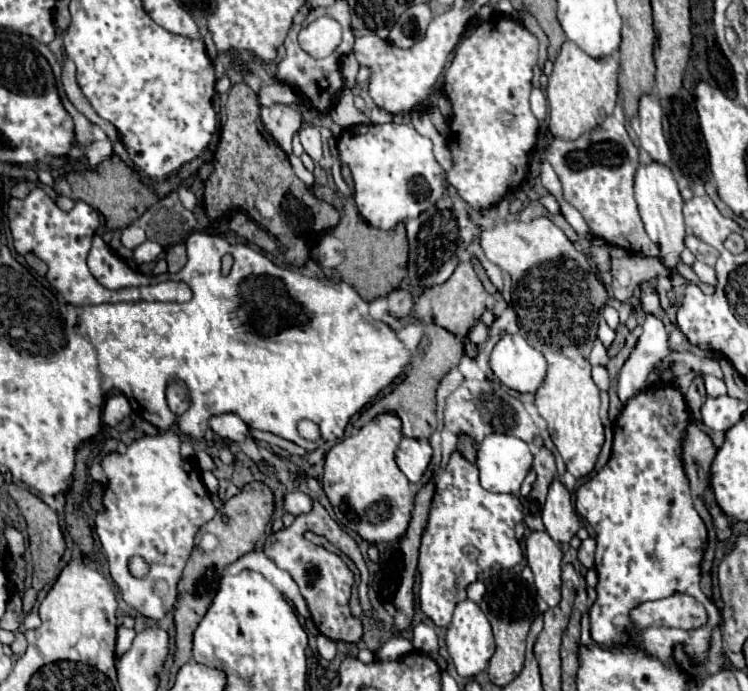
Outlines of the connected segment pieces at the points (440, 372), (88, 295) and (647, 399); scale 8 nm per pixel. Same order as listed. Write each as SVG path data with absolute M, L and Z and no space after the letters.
M427 325L425 327L425 335L417 347L417 353L411 359L411 369L407 373L407 377L383 399L375 401L373 405L369 405L361 415L359 415L359 425L369 423L373 417L381 415L381 413L395 413L401 421L403 421L403 435L405 437L429 437L435 427L437 427L437 419L435 419L435 389L439 385L439 381L445 377L445 373L455 367L459 363L459 359L463 357L463 343L461 339L457 339L453 333L449 333L443 327L437 325Z
M33 189L25 199L11 199L7 213L9 229L13 236L15 251L25 255L33 253L49 267L47 281L69 305L85 307L99 303L119 303L119 301L175 301L183 303L191 299L191 291L185 283L163 281L149 287L133 287L121 291L109 291L97 283L87 267L87 253L91 249L91 239L99 227L99 213L83 201L77 201L69 213L63 213L43 189Z
M655 385L647 391L641 391L637 397L627 401L621 415L615 421L611 459L601 471L597 471L593 479L585 481L575 493L577 513L585 517L587 523L597 533L595 569L599 575L599 583L597 583L597 601L589 609L593 641L603 645L625 641L625 631L629 627L627 613L643 601L663 599L673 593L687 593L705 605L709 621L699 629L683 631L683 629L671 629L671 627L647 627L641 631L641 647L665 663L671 659L673 647L677 643L685 645L685 651L691 655L695 663L703 663L707 657L711 631L715 625L721 623L719 609L703 595L699 587L699 577L701 577L699 567L703 559L703 549L707 545L707 529L699 513L693 509L689 481L681 465L681 439L687 425L689 425L687 403L675 387Z

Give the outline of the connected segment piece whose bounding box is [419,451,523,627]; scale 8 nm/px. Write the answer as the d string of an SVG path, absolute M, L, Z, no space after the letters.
M457 451L449 457L449 461L439 469L437 475L437 489L431 503L431 515L427 529L423 533L421 541L421 555L419 555L419 601L425 615L433 619L435 625L447 627L451 623L451 615L457 603L467 599L465 587L481 577L495 575L501 569L511 569L517 565L523 557L519 541L515 539L515 525L523 521L521 513L521 501L513 495L501 495L501 493L489 493L479 485L479 471L473 463L469 463L465 457L461 457Z

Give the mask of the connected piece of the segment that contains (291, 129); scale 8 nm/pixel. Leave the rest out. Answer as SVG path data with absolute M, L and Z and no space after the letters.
M273 103L271 107L261 107L261 121L267 131L275 137L281 149L291 155L291 139L301 127L301 115L295 107Z

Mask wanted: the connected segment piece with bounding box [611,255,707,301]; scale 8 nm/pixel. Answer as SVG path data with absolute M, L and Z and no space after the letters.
M625 255L621 259L613 259L611 263L613 297L617 301L627 301L627 289L635 289L643 281L651 281L667 273L681 273L681 277L685 277L687 283L695 283L703 293L707 293L707 285L701 283L687 265L677 265L677 269L665 269L665 263L661 259L643 255Z

